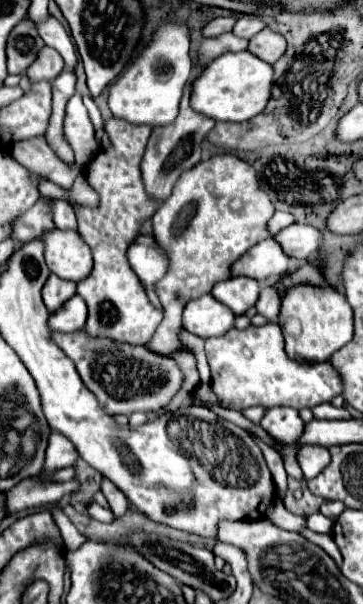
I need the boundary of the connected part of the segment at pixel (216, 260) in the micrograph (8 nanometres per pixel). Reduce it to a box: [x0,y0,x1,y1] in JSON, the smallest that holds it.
[147,155,275,351]

